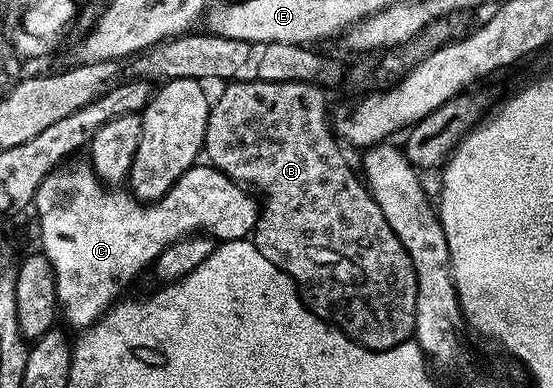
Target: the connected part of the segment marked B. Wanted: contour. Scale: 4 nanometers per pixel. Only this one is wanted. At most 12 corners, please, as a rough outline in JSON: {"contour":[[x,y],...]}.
{"contour":[[304,81],[227,82],[204,155],[252,242],[370,351],[418,274]]}

